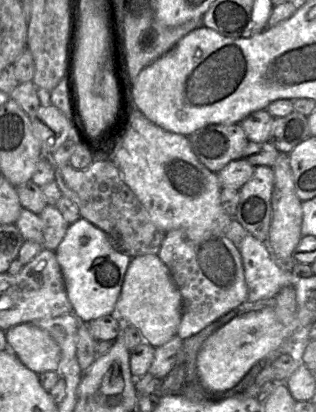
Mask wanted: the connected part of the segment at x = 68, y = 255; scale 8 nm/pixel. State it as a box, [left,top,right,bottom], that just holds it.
[55,217,132,323]

